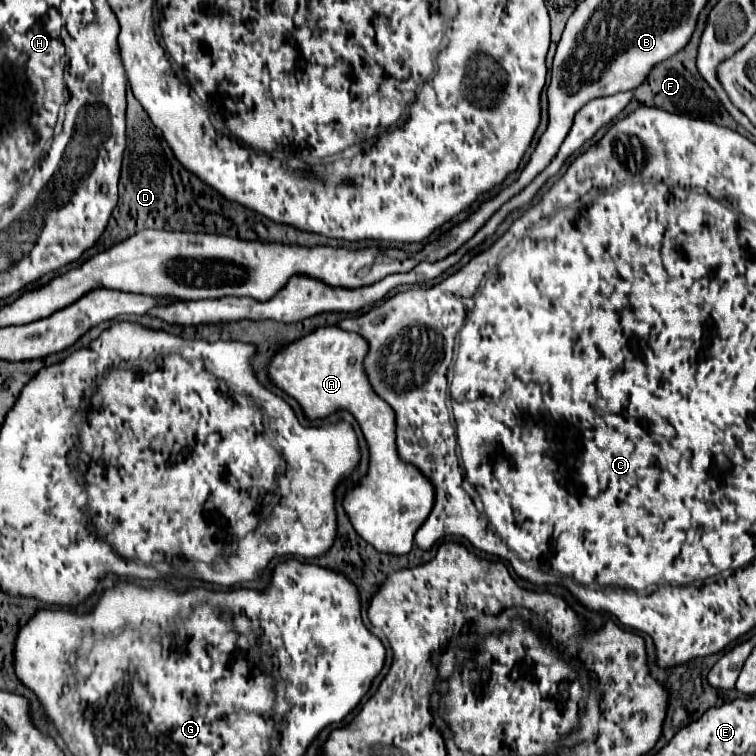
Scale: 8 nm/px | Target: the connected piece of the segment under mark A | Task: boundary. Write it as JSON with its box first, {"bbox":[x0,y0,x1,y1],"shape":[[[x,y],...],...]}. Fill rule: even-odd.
{"bbox":[269,325,435,555],"shape":[[[337,325],[321,327],[281,349],[269,363],[269,377],[277,387],[299,401],[309,419],[327,417],[337,409],[353,413],[369,443],[371,465],[361,485],[347,493],[343,507],[355,531],[377,551],[405,555],[413,547],[417,529],[433,509],[435,489],[415,465],[399,459],[395,445],[395,411],[373,391],[369,377],[365,375],[363,359],[367,351],[369,343],[361,335]]]}

